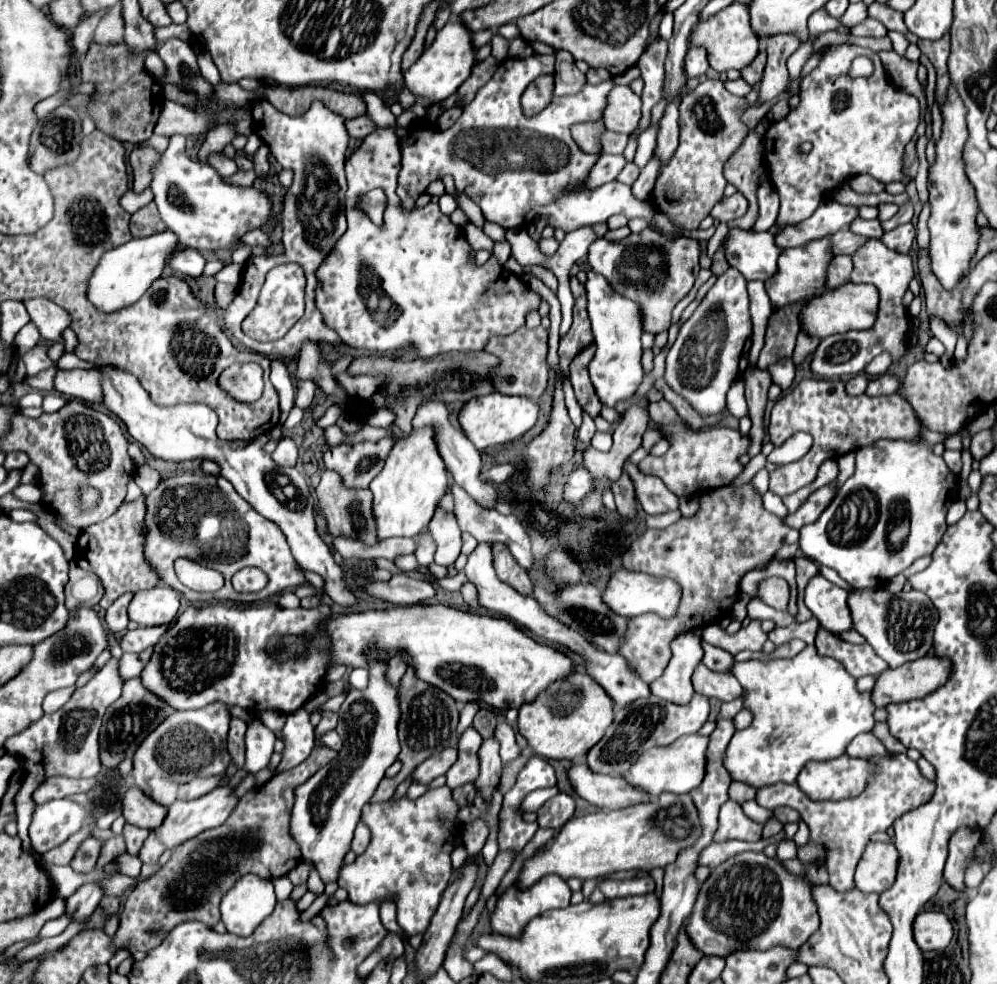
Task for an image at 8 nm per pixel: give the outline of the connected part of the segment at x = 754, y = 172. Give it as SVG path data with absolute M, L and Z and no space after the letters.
M755 129L747 133L745 143L741 143L739 149L727 159L723 175L727 183L735 185L735 189L749 201L746 214L729 222L729 226L749 230L758 217L757 190L763 177L763 139L755 133Z

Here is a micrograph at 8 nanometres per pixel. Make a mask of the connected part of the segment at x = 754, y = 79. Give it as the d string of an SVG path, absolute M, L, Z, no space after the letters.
M759 53L757 59L755 59L749 67L745 67L745 69L741 71L741 77L743 77L749 85L757 85L757 83L761 81L763 71L765 71L765 53Z

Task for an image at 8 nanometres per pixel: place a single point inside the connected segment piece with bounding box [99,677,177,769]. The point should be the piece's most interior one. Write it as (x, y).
(137, 712)

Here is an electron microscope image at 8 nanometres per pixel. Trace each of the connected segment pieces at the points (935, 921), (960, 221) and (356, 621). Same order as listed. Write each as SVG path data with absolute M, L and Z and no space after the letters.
M921 911L913 923L913 935L921 951L941 951L953 939L953 927L941 911Z
M953 85L949 89L949 99L941 109L943 115L943 133L937 143L937 161L929 169L929 201L931 201L931 217L929 217L929 231L931 231L931 267L941 285L951 291L959 279L965 275L969 267L969 259L977 249L977 199L973 193L973 185L969 183L965 169L963 169L963 145L967 139L965 127L965 105L961 103L959 95L955 93Z
M417 603L417 605L411 605L411 607L391 607L391 609L385 609L385 611L365 611L365 613L343 613L339 615L337 619L331 619L327 623L327 631L329 631L329 637L331 637L331 643L333 643L333 659L329 661L329 665L333 663L343 663L343 665L351 665L351 667L367 667L367 655L379 655L379 653L385 653L385 655L393 655L397 651L405 651L407 657L405 657L405 663L407 665L413 665L415 671L417 671L417 677L419 679L425 679L427 683L433 683L435 687L441 687L445 693L449 693L455 701L459 703L467 703L467 701L479 701L487 707L493 707L493 709L499 709L499 711L505 711L505 709L519 709L523 703L533 703L539 693L543 693L551 683L555 681L563 681L565 677L569 677L571 673L575 673L575 661L569 659L565 653L561 653L561 649L555 649L547 643L539 643L535 639L531 639L529 635L525 635L521 629L517 629L511 621L507 619L497 619L497 617L485 617L485 615L477 615L477 613L465 613L465 611L459 611L459 609L453 609L453 607L445 607L445 605L435 605L435 603Z

